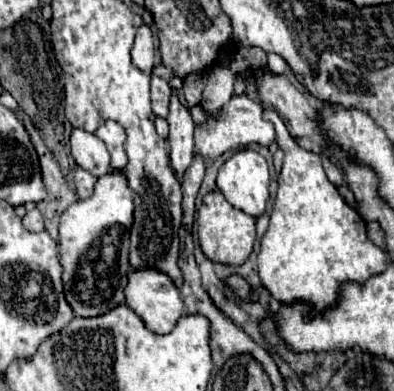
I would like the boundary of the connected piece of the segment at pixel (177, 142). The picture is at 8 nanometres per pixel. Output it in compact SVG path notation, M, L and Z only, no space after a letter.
M171 95L169 101L169 143L171 143L171 163L179 179L193 159L193 119L189 107L179 99L179 95Z

